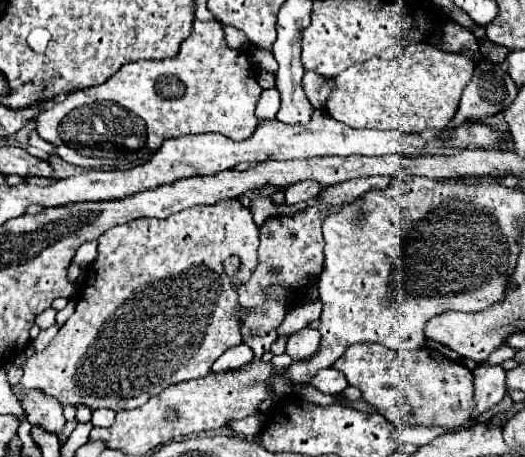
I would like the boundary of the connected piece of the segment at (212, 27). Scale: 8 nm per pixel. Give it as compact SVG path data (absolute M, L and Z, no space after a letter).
M193 22L193 30L191 36L187 40L181 42L181 50L175 58L169 60L137 60L137 62L129 62L125 64L125 68L121 68L117 74L113 74L105 84L99 84L97 88L85 88L81 92L71 92L69 96L65 96L63 102L55 102L51 106L47 106L39 116L37 116L37 132L43 140L53 142L57 146L57 156L61 156L65 162L75 164L75 166L85 166L85 168L133 168L133 164L143 164L145 160L149 160L149 156L153 156L153 152L157 152L157 148L161 148L161 144L169 138L179 138L185 134L205 134L205 132L217 132L223 134L227 138L233 140L247 140L257 126L257 116L255 116L255 102L261 94L261 86L255 80L255 66L249 64L247 54L243 54L241 50L233 50L225 44L223 38L223 30L217 22Z

